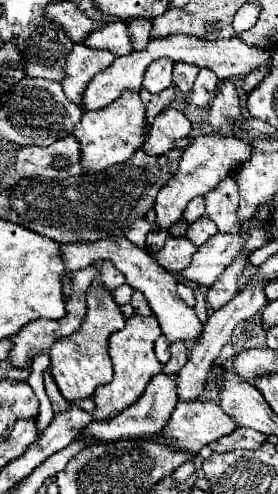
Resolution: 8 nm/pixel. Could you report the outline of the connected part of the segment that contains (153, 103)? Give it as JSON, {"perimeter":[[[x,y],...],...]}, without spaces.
{"perimeter":[[[167,88],[167,90],[159,92],[159,94],[149,94],[147,90],[139,90],[139,96],[141,96],[141,100],[143,100],[145,108],[147,108],[147,120],[145,120],[145,128],[147,128],[153,122],[153,118],[171,104],[175,94],[173,94],[173,88]]]}

